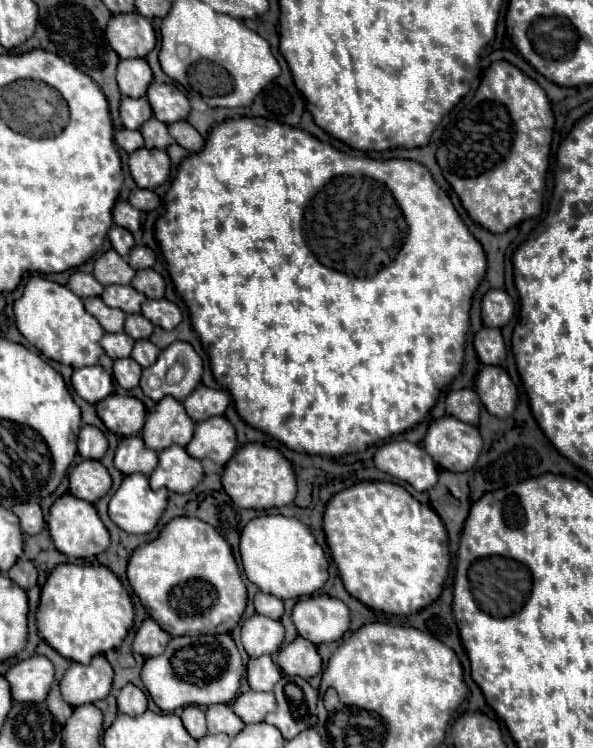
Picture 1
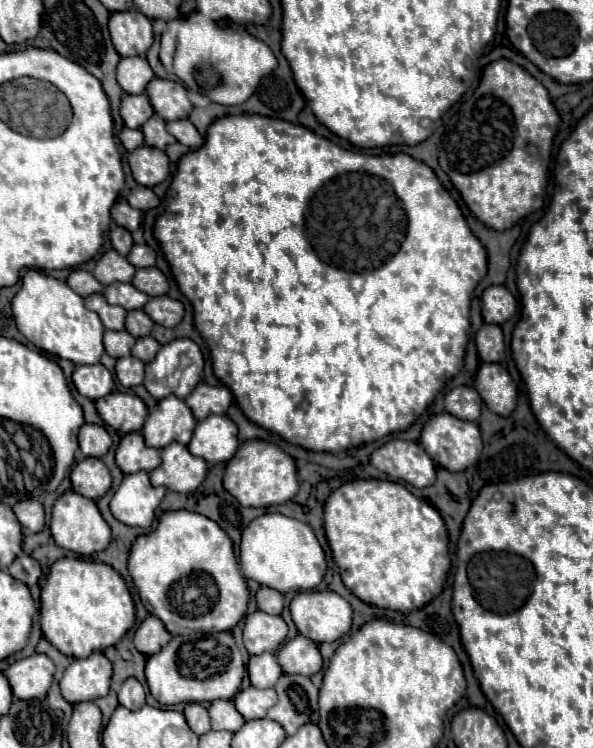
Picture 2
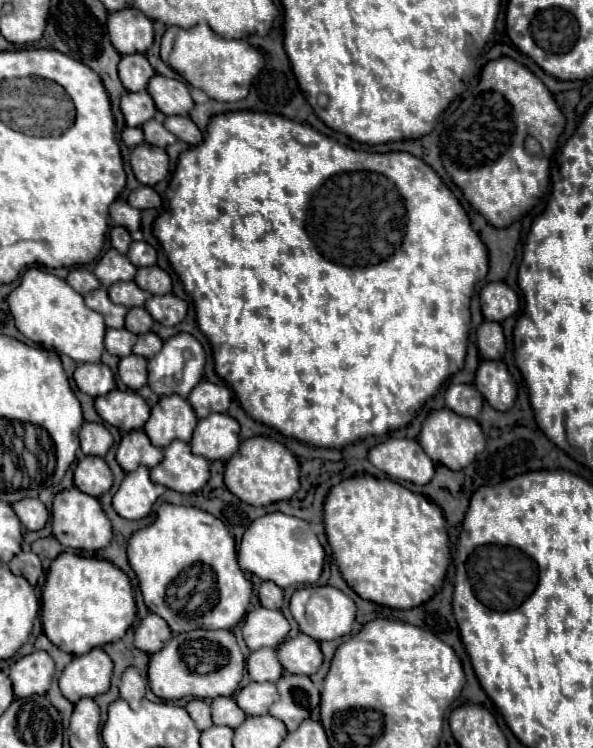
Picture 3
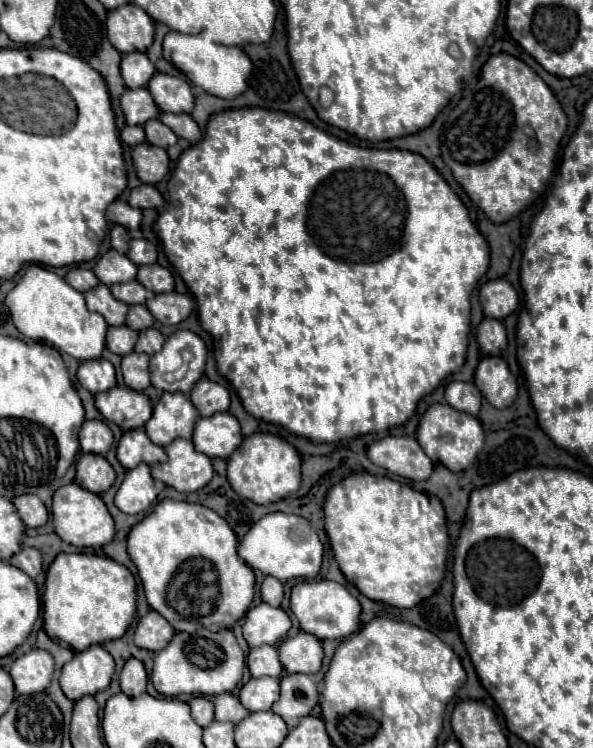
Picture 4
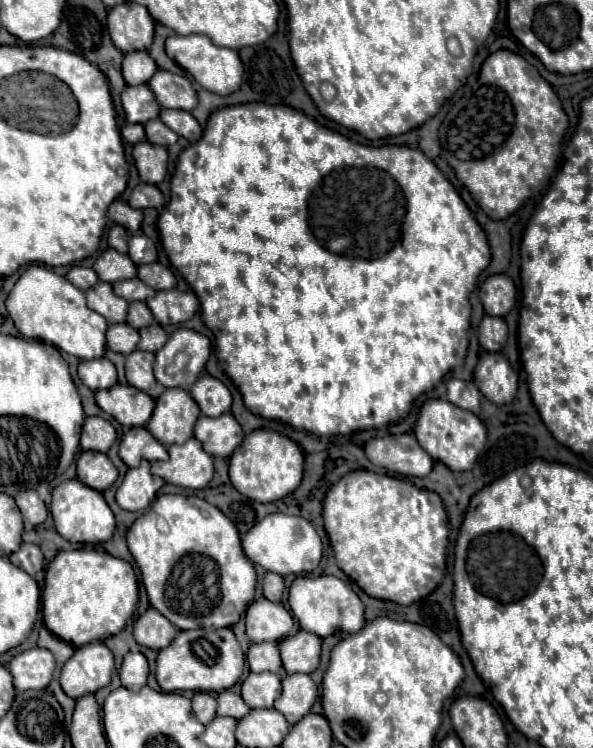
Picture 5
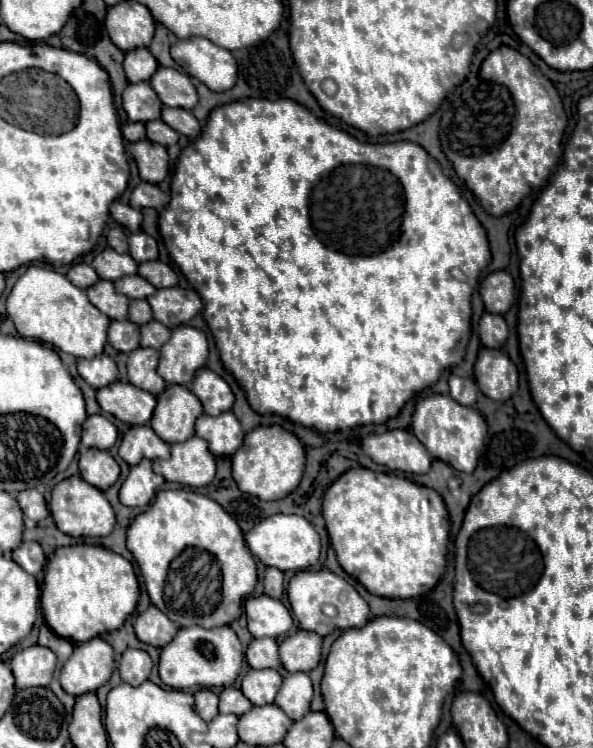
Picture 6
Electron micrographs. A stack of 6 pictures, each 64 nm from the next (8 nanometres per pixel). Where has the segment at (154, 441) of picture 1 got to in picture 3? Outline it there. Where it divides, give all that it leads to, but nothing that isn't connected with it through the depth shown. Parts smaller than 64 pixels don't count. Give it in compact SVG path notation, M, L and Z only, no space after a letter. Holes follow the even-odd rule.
M162 396L160 402L152 408L144 432L156 448L166 448L172 440L188 442L196 428L196 414L192 406L182 396Z

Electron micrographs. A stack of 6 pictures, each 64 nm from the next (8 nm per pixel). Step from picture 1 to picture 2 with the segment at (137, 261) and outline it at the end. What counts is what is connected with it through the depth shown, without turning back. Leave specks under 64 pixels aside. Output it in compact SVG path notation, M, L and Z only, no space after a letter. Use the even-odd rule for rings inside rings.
M134 244L126 258L134 268L148 268L148 266L154 266L154 262L156 262L154 250L146 244Z

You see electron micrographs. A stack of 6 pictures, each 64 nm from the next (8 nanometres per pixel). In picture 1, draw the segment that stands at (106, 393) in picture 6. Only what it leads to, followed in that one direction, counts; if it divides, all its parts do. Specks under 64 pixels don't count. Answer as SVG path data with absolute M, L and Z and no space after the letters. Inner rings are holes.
M112 394L96 404L96 412L104 426L118 436L136 436L146 420L146 408L138 398Z

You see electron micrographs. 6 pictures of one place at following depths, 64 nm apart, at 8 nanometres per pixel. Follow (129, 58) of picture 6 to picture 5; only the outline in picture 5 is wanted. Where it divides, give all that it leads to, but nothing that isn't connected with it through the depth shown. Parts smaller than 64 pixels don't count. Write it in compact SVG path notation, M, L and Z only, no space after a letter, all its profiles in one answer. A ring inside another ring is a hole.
M146 50L140 52L128 52L124 54L122 60L122 74L128 86L138 86L138 84L146 84L154 72L158 70L156 62L148 56Z

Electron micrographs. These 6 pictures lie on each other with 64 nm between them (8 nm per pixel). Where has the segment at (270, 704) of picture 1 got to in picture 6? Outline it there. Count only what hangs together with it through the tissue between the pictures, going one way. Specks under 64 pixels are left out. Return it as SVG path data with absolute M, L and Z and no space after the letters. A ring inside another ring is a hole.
M250 670L242 680L242 694L254 706L272 704L282 684L282 676L276 670Z

